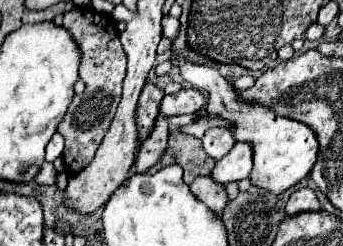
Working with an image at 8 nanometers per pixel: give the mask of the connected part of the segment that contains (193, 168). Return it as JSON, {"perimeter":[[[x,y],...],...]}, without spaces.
{"perimeter":[[[174,132],[170,134],[164,156],[160,156],[160,160],[148,172],[156,172],[168,164],[180,164],[184,168],[184,182],[192,184],[194,178],[210,174],[214,160],[204,152],[202,142],[198,138]]]}

